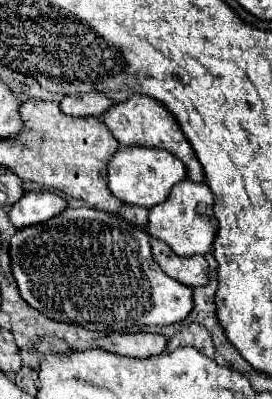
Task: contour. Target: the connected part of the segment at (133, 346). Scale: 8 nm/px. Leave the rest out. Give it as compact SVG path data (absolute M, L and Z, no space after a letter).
M111 333L97 339L97 347L127 355L127 357L153 357L165 349L167 339L161 333Z

